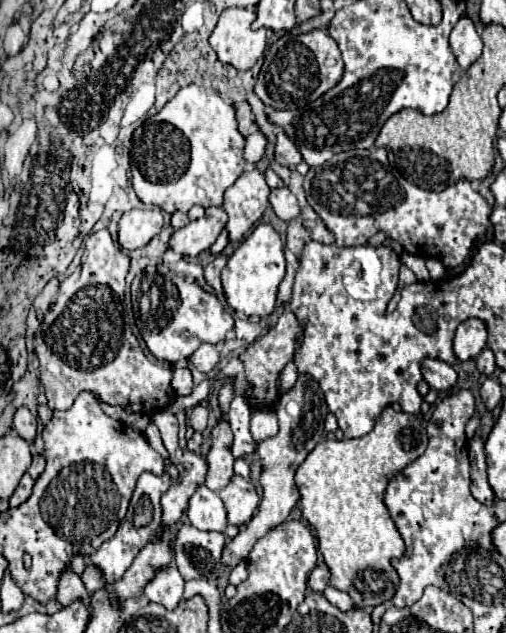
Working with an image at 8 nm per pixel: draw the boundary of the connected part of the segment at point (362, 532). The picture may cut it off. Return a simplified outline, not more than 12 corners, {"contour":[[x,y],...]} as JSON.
{"contour":[[387,407],[295,473],[331,585],[391,601],[405,553],[385,489],[427,449]]}

